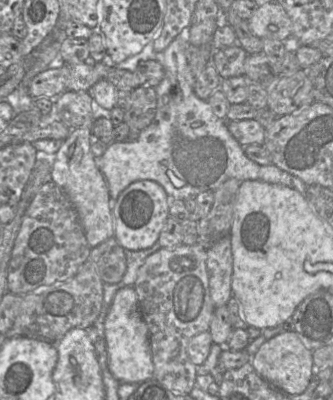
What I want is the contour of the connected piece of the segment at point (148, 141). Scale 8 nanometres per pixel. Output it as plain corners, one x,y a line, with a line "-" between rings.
176,37
163,52
155,56
162,64
165,74
163,80
156,87
158,103
153,122
140,132
136,140
125,140
108,145
103,156
95,158
109,187
112,214
114,215
114,205
120,193
130,184
141,180
155,181
163,186
172,199
184,201
197,197
205,191
214,193
230,178
235,178
240,183
246,180
258,180
280,184
293,188
305,196
307,185
301,179
281,170
274,164
259,165
248,159
243,147
230,133
225,120
214,114
208,101
200,99
195,94
195,78
192,76
187,62
187,51
190,46
189,40
184,41
180,37

